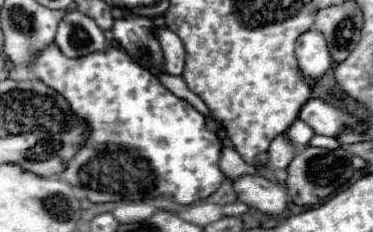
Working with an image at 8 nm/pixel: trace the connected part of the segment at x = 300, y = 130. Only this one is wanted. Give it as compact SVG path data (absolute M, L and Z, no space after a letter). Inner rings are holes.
M296 119L296 121L290 125L290 129L286 131L286 137L288 137L296 147L304 147L304 145L312 139L312 135L314 135L314 131L312 131L306 123L302 123L300 119Z

